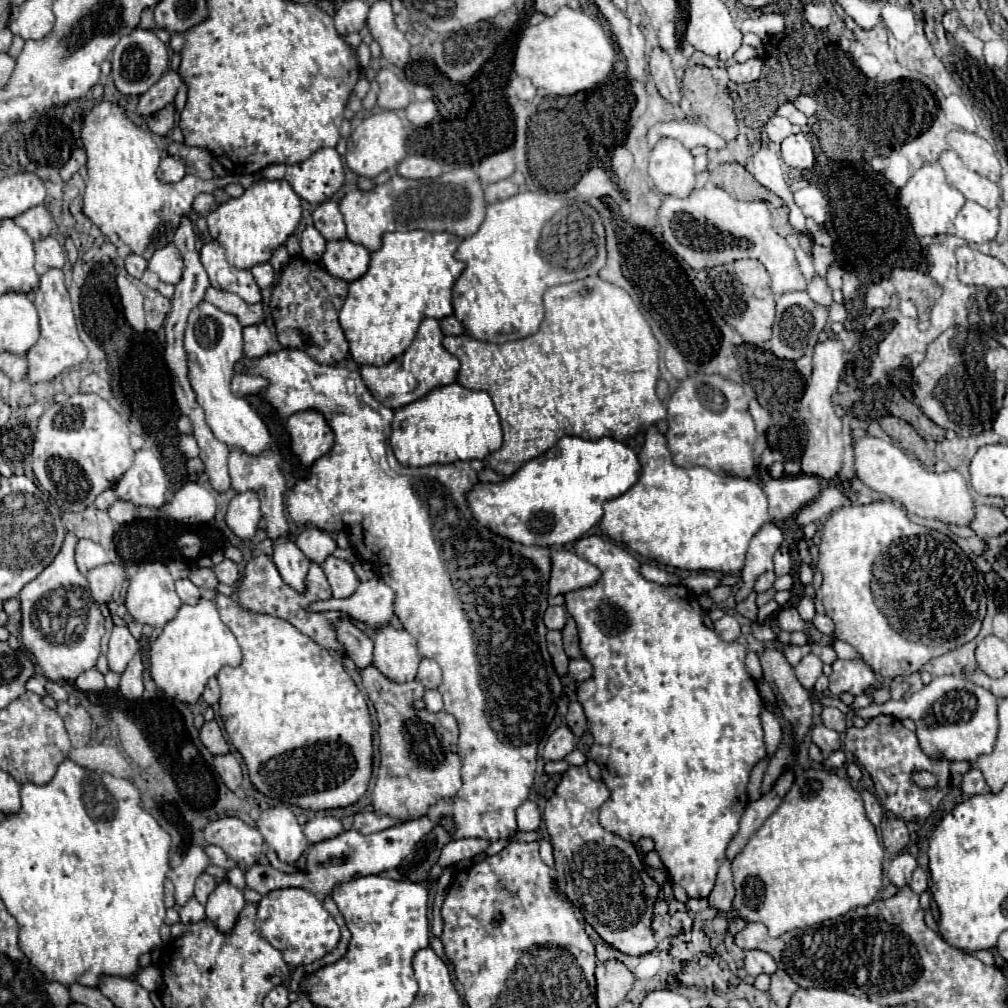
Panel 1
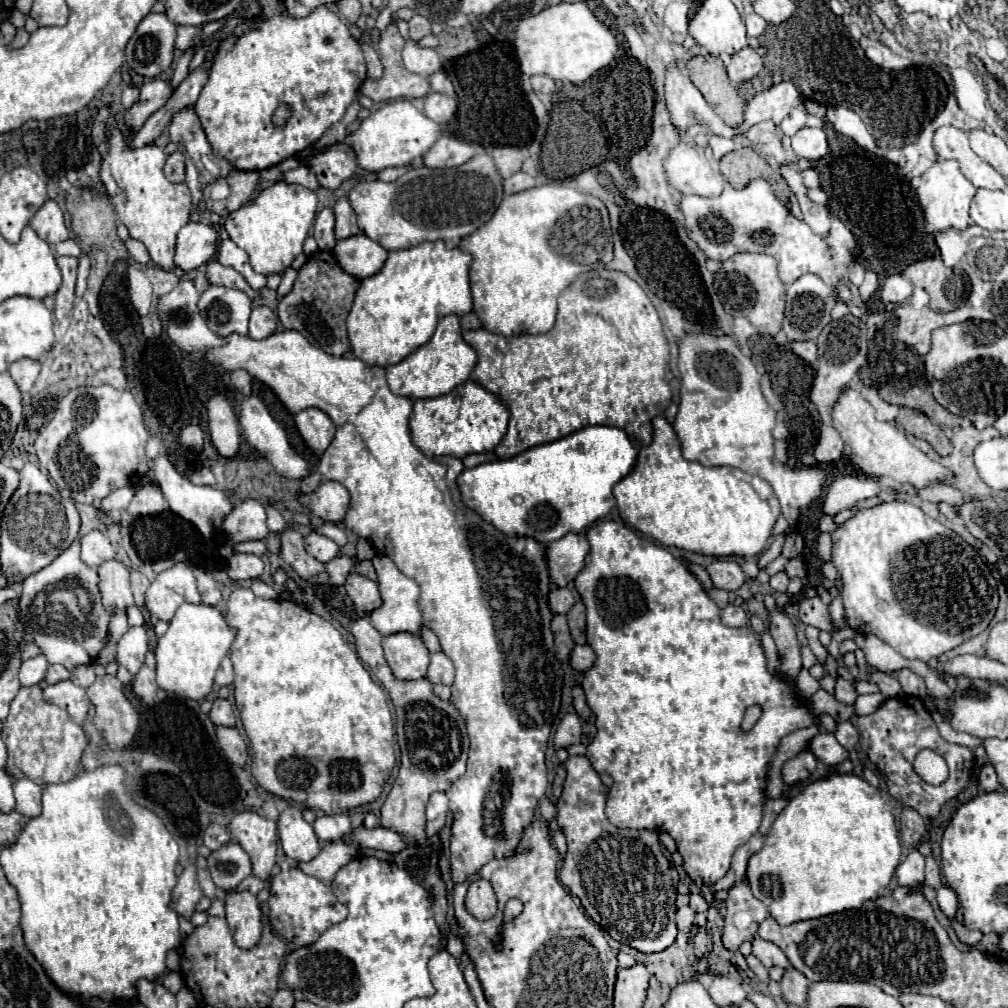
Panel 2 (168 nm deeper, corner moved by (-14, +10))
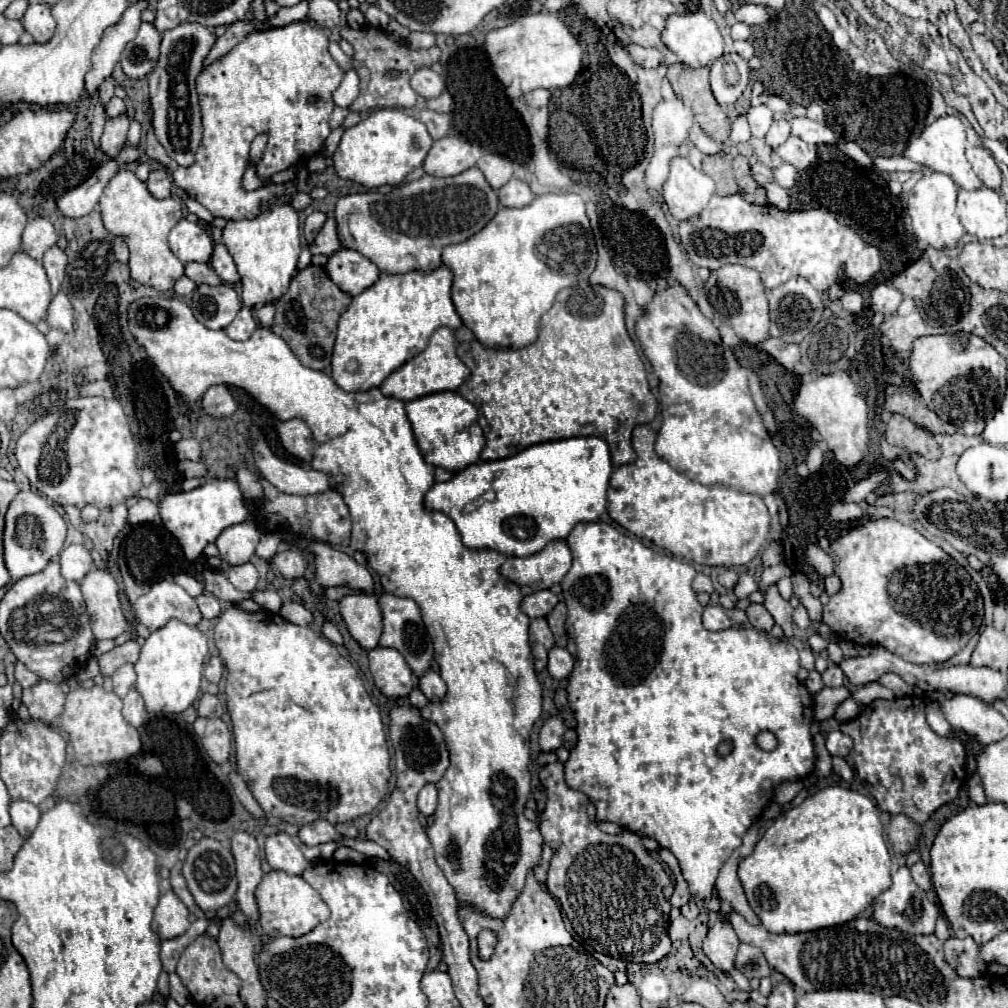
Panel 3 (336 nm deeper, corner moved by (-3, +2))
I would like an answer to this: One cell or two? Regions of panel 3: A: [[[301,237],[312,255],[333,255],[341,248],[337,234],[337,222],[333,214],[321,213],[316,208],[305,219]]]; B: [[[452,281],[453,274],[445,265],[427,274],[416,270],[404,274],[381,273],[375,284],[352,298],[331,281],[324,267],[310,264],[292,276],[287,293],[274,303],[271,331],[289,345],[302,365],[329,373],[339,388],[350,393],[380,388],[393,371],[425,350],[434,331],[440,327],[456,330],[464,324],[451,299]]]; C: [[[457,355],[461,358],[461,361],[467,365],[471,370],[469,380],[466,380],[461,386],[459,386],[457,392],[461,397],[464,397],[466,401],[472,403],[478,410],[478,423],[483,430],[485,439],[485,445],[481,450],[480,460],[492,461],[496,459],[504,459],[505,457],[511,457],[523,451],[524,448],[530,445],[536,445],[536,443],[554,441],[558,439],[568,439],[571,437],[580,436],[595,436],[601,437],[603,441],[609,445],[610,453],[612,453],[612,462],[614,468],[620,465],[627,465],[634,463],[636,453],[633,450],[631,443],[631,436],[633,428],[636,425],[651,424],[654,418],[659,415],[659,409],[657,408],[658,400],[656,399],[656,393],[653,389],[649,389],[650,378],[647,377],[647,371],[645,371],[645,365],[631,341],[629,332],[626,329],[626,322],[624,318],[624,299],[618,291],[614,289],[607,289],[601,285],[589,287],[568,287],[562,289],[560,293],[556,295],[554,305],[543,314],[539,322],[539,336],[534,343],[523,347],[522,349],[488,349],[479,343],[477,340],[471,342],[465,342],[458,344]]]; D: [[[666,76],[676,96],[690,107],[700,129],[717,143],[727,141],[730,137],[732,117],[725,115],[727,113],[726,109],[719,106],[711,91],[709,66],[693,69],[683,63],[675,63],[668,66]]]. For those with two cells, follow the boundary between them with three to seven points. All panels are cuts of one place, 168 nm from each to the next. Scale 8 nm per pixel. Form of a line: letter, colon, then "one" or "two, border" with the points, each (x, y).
A: two, border (329, 214), (314, 238), (306, 244)
B: two, border (352, 298), (337, 321), (329, 372)
C: one
D: one

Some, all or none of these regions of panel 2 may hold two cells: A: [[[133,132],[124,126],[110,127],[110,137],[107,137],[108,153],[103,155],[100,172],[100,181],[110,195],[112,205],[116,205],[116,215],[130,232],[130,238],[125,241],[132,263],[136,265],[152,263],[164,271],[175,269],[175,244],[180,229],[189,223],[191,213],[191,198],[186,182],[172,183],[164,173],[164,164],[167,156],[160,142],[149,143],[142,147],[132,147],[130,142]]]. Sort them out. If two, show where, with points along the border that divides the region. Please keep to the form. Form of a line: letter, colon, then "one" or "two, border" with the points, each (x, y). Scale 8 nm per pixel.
A: two, border (130, 238), (135, 238), (144, 245), (151, 262)

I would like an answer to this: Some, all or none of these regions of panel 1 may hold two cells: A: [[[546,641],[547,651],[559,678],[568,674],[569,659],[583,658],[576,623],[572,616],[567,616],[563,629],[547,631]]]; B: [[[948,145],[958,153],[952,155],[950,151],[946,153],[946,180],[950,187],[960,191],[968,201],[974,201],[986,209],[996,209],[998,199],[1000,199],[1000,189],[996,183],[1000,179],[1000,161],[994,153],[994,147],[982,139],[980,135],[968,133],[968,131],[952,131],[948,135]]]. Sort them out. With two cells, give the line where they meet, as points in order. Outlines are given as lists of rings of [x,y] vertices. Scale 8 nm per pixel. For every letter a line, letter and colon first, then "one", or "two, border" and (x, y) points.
A: two, border (561, 630), (562, 650), (569, 658)
B: two, border (958, 156), (972, 170), (982, 174), (991, 181)

